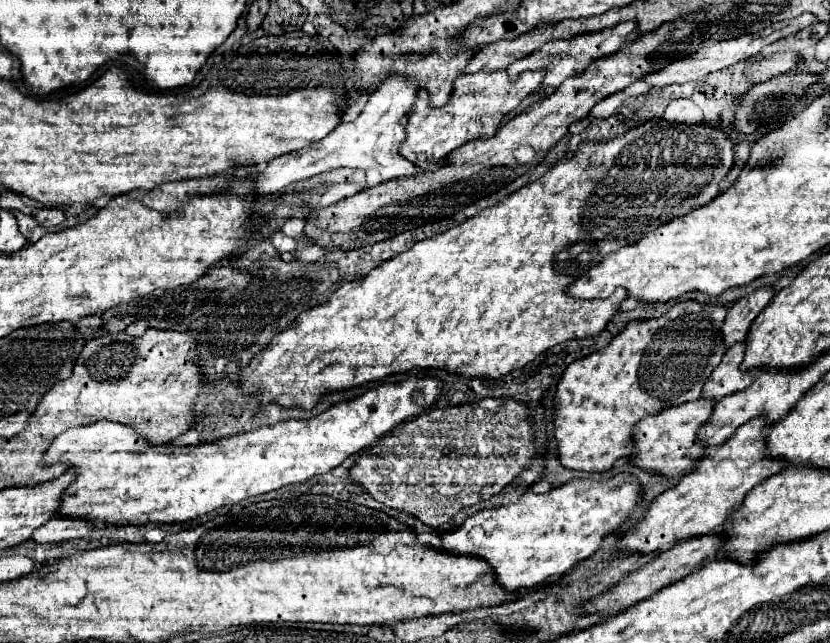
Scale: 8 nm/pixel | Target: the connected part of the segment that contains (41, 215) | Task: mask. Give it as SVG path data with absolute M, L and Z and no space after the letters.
M51 207L51 209L41 209L41 211L35 215L35 219L37 219L37 223L43 225L43 227L55 227L55 225L61 225L67 217L65 217L65 213L63 213L61 209Z

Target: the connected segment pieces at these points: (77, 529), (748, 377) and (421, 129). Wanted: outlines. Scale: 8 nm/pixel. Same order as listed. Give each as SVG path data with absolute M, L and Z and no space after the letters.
M55 517L41 529L33 533L33 541L37 543L59 543L75 537L87 537L97 525L89 525L89 521L73 521L73 517Z
M739 341L723 355L721 363L715 367L715 371L707 379L701 397L721 399L725 395L745 389L757 377L759 369L749 369L749 371L741 369L745 347L747 347L747 341Z
M507 71L461 75L453 85L451 101L443 107L431 107L429 91L419 91L415 107L409 113L407 139L401 145L401 155L425 171L439 167L447 159L447 155L463 143L493 137L503 117L511 113L527 95L535 93L541 83L543 73L537 71L525 71L517 81L509 81Z

